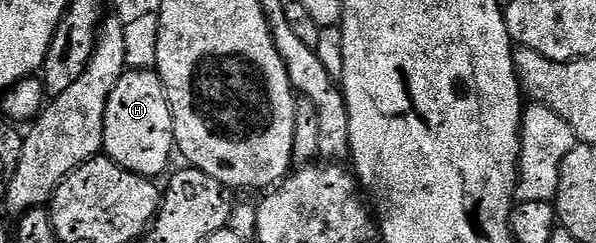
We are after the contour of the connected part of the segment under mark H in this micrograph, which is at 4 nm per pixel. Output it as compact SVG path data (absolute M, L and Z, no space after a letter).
M135 68L123 72L116 90L106 103L102 152L112 162L137 176L158 178L170 164L170 155L175 155L174 119L168 102L164 82L157 71Z

